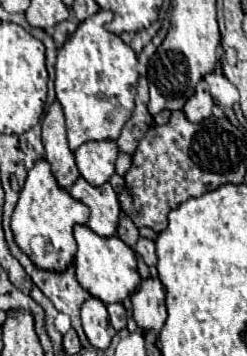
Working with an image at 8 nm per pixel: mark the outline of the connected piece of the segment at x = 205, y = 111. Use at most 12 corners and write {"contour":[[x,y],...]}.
{"contour":[[206,81],[184,105],[188,121],[200,123],[212,115],[214,99]]}

